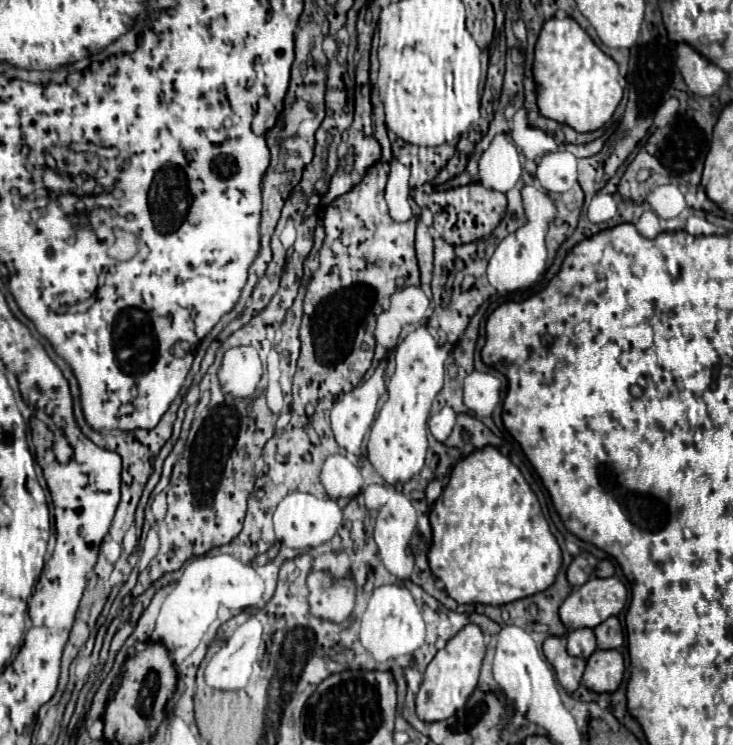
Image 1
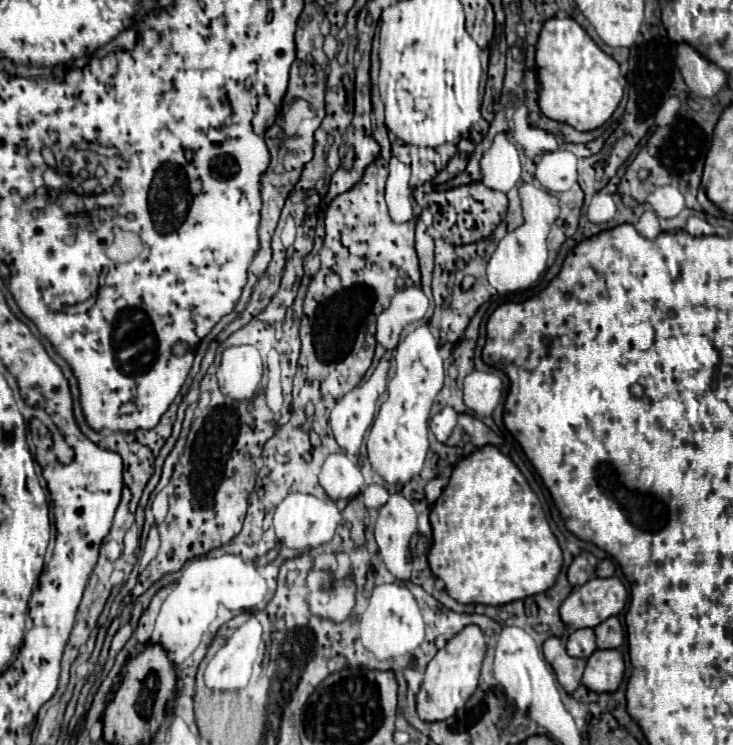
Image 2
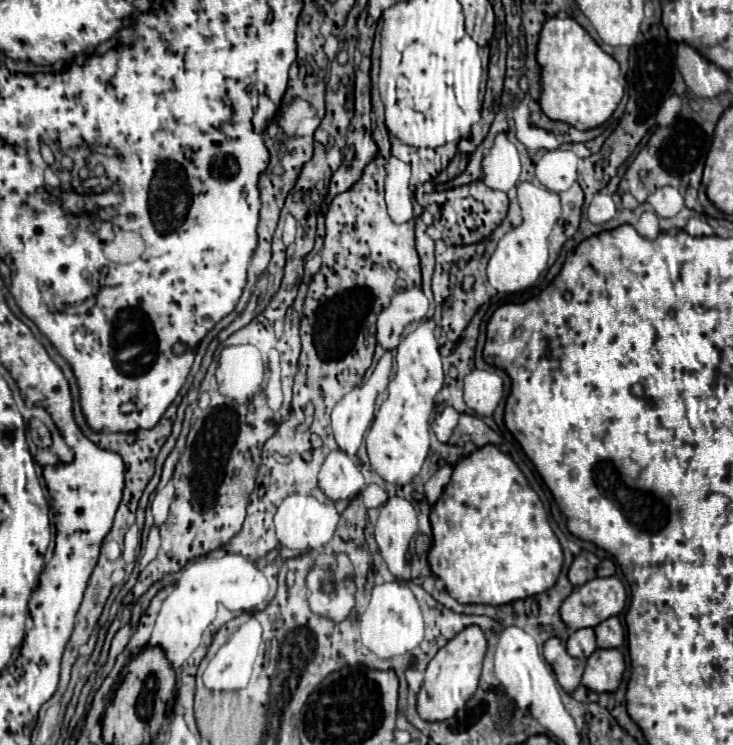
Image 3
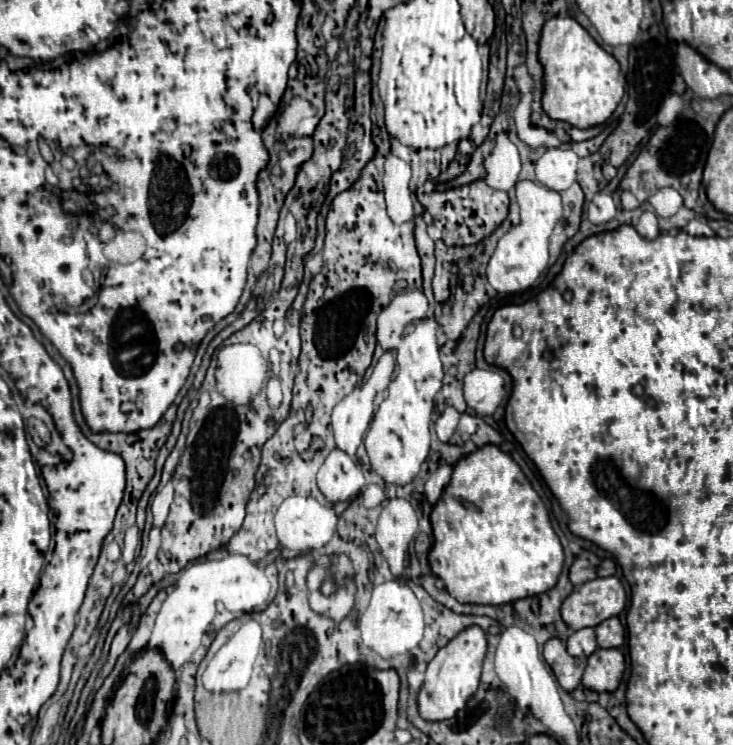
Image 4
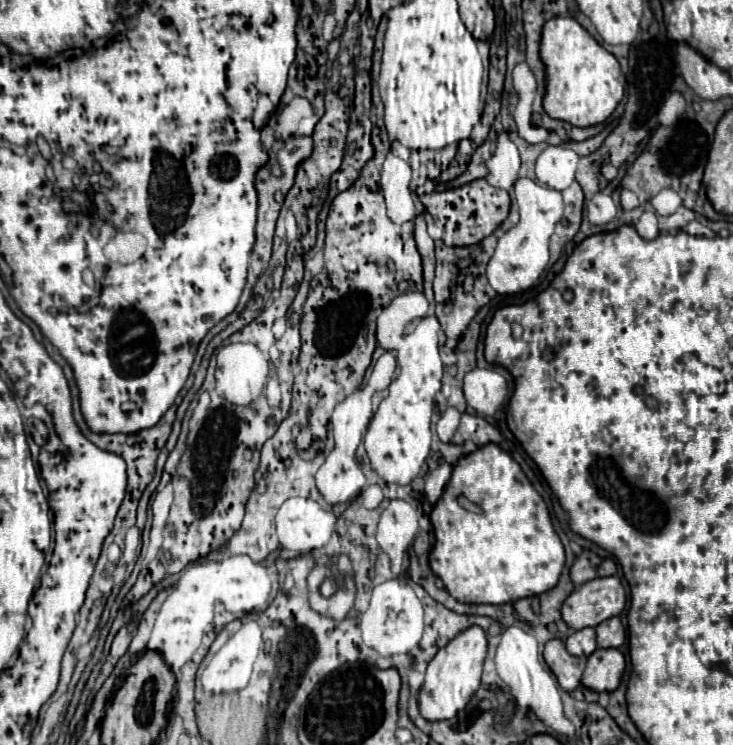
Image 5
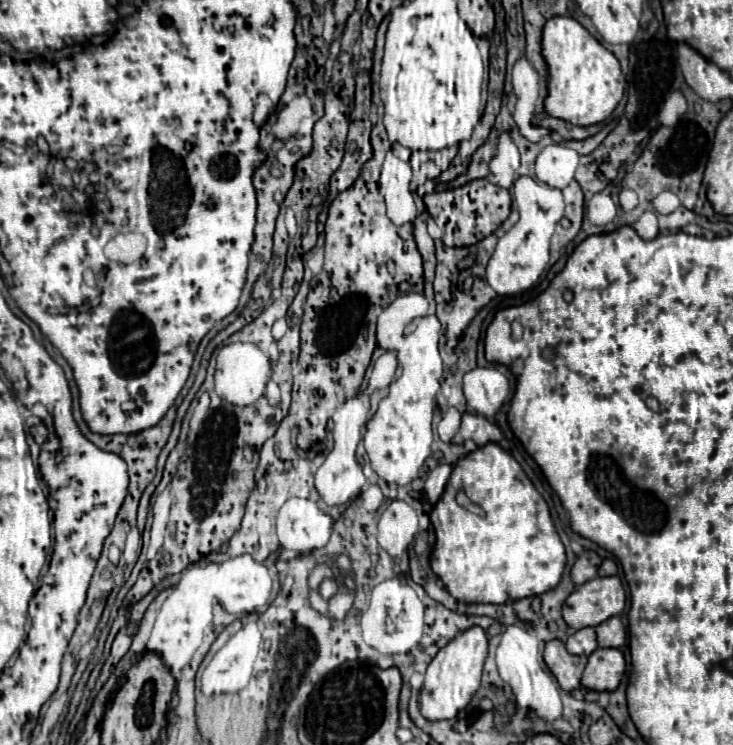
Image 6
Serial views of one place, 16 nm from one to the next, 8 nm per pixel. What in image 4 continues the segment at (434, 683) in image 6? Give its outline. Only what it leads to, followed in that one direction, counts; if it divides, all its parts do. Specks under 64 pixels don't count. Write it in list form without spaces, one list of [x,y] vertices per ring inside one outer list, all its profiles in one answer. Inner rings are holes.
[[[466,628],[460,632],[460,636],[452,638],[440,652],[432,658],[426,670],[424,684],[418,694],[418,710],[424,720],[446,720],[456,716],[458,710],[466,706],[466,702],[472,698],[472,694],[478,690],[480,674],[482,674],[482,662],[486,656],[486,636],[482,628]]]

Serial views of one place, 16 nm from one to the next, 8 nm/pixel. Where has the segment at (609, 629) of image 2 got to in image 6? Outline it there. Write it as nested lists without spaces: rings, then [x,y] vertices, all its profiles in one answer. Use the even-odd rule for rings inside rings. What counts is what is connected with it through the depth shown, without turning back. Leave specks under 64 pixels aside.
[[[616,616],[598,624],[596,634],[598,634],[598,646],[602,646],[602,648],[620,648],[626,642],[626,630],[624,630],[620,618],[616,618]]]

